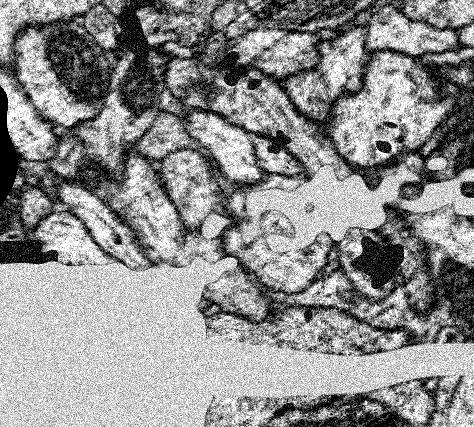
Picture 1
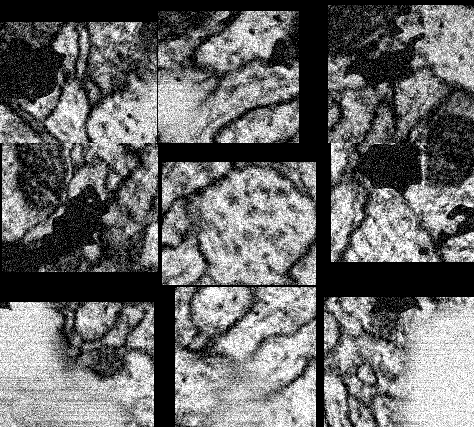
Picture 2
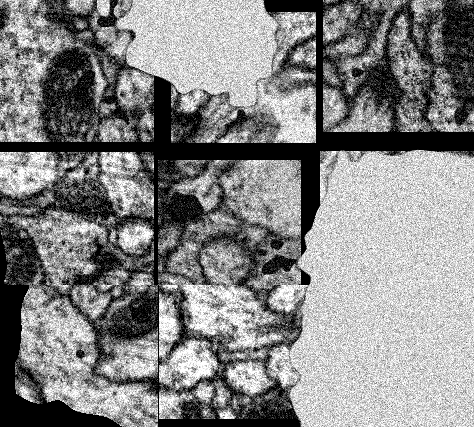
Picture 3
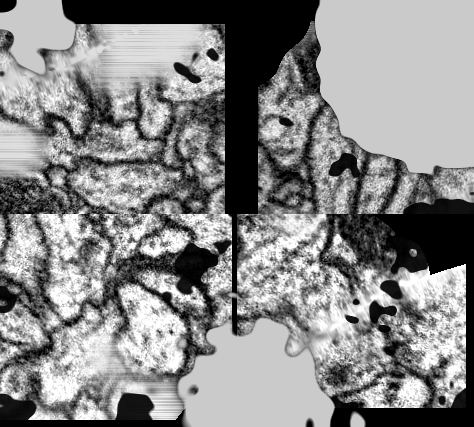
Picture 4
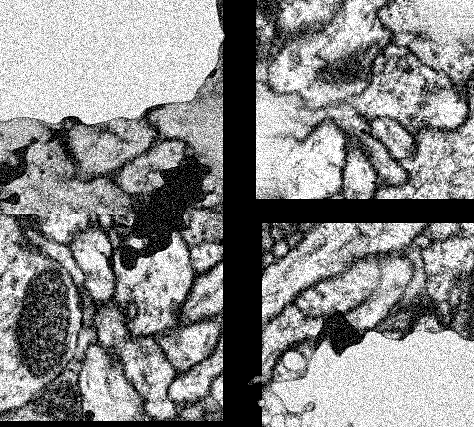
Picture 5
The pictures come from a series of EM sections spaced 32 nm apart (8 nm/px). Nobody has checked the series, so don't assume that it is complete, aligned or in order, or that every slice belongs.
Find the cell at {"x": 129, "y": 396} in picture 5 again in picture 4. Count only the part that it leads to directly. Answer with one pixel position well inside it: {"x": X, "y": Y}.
{"x": 129, "y": 189}

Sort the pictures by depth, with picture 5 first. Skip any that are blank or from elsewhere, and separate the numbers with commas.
5, 4, 3, 2, 1

